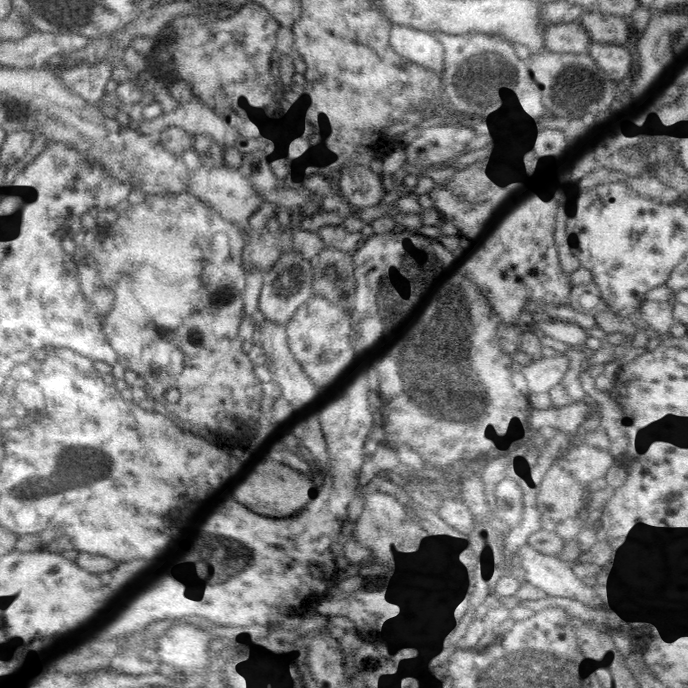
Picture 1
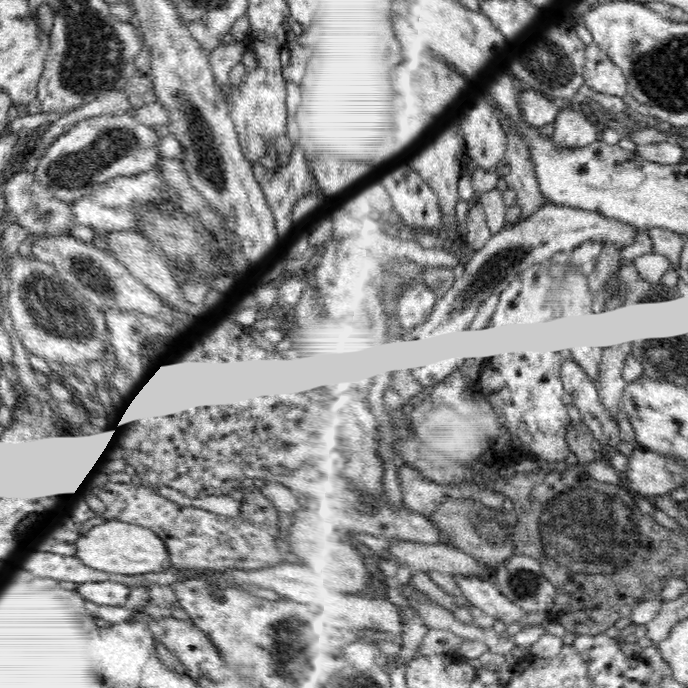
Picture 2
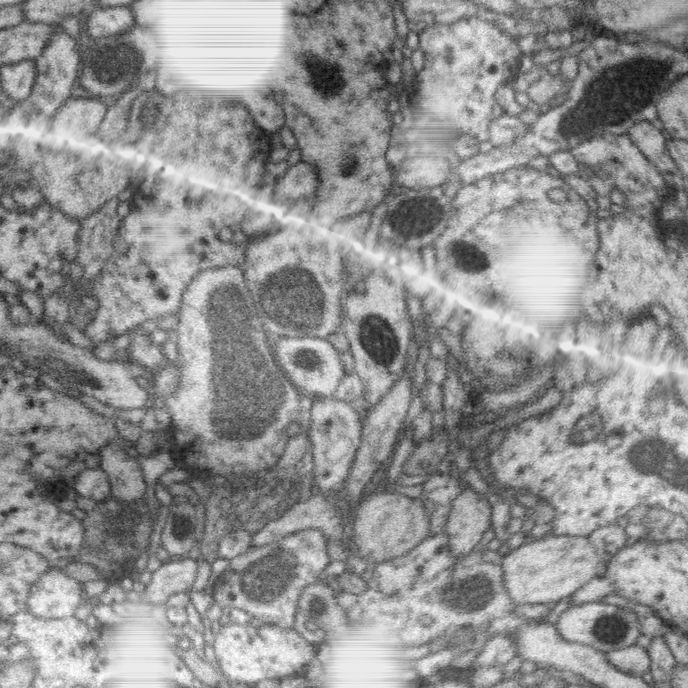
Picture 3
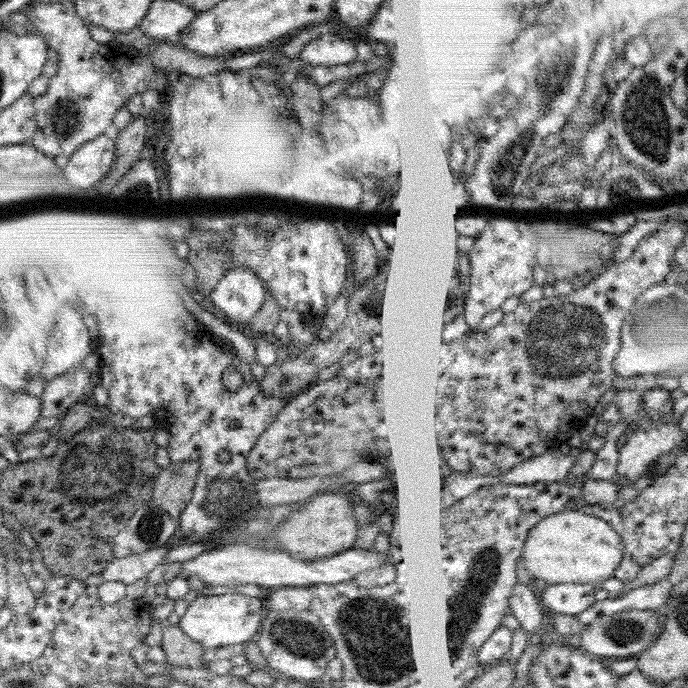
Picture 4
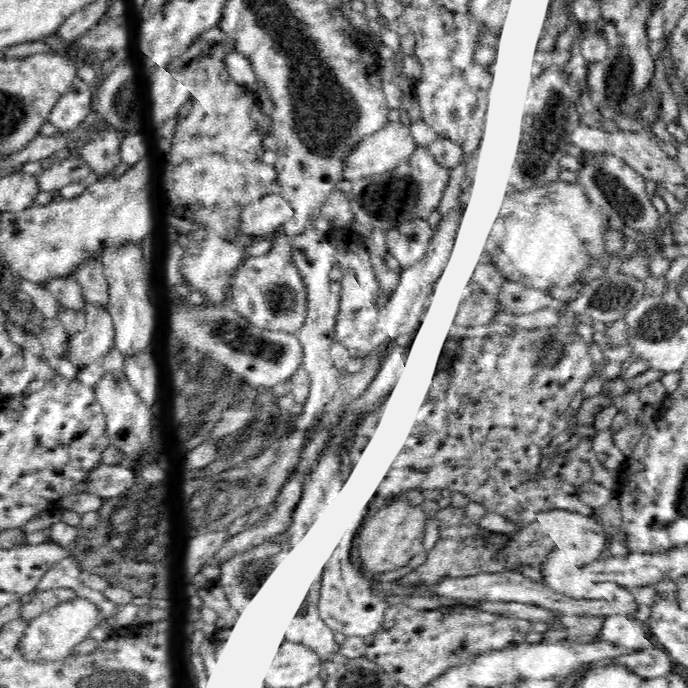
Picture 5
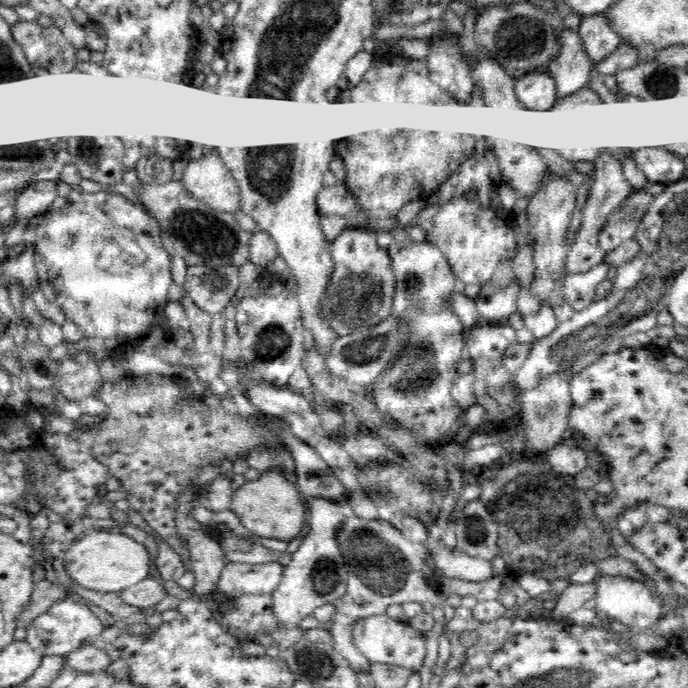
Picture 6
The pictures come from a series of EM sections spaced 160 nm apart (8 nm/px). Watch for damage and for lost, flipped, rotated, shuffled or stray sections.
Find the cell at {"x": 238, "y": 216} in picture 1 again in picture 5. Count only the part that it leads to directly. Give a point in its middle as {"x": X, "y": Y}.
{"x": 383, "y": 152}

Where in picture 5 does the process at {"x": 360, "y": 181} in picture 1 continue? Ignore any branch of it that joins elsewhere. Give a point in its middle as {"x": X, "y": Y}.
{"x": 265, "y": 219}

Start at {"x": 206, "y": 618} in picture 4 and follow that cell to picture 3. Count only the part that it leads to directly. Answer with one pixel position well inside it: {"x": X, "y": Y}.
{"x": 244, "y": 654}

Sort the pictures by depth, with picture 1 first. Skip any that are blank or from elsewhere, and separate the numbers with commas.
1, 3, 6, 5, 2, 4

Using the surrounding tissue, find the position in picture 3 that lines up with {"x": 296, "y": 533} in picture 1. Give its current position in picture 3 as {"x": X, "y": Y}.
{"x": 379, "y": 568}

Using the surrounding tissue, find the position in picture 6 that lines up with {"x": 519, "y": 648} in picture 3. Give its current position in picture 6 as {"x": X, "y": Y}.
{"x": 129, "y": 633}

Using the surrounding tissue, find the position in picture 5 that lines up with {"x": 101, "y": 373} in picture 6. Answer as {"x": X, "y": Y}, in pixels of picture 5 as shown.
{"x": 548, "y": 347}

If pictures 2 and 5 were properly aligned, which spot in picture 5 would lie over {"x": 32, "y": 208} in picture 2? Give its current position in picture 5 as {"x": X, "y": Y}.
{"x": 664, "y": 240}

